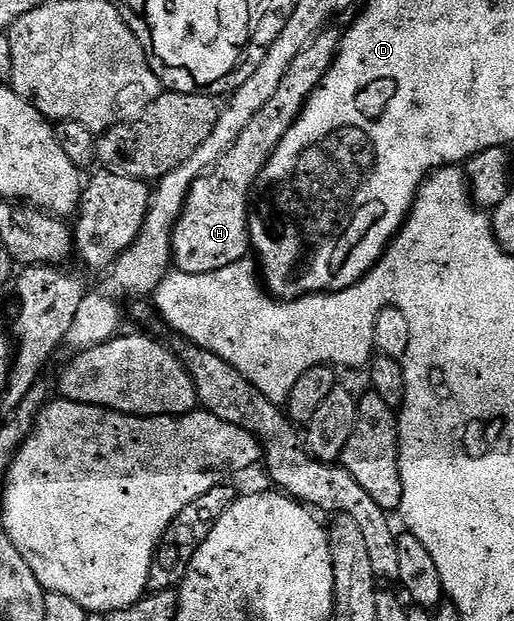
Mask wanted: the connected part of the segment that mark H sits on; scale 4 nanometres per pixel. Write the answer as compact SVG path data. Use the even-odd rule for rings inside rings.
M326 28L290 64L290 72L274 92L274 97L266 100L262 112L250 120L246 132L219 158L208 171L194 184L188 193L184 211L176 221L172 233L172 260L175 269L187 274L218 272L238 260L249 257L250 239L248 237L248 211L253 197L256 181L264 171L265 164L278 148L286 132L298 120L304 110L304 103L320 87L320 82L332 66L332 61L340 52L341 31Z

